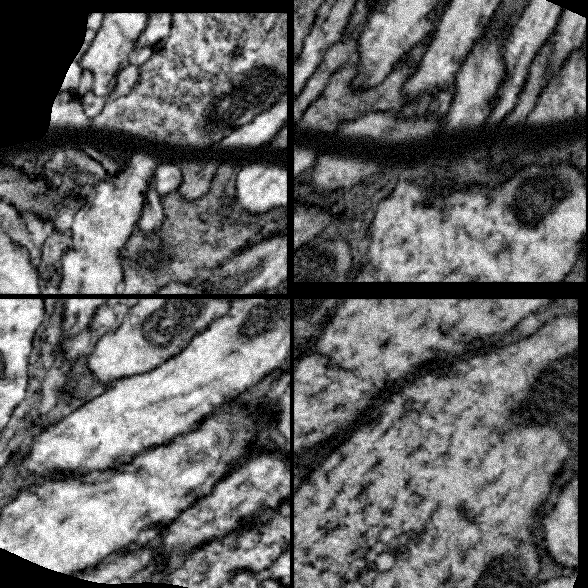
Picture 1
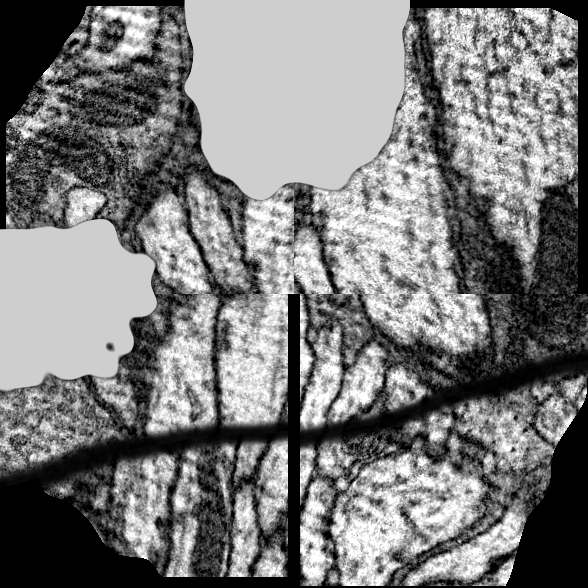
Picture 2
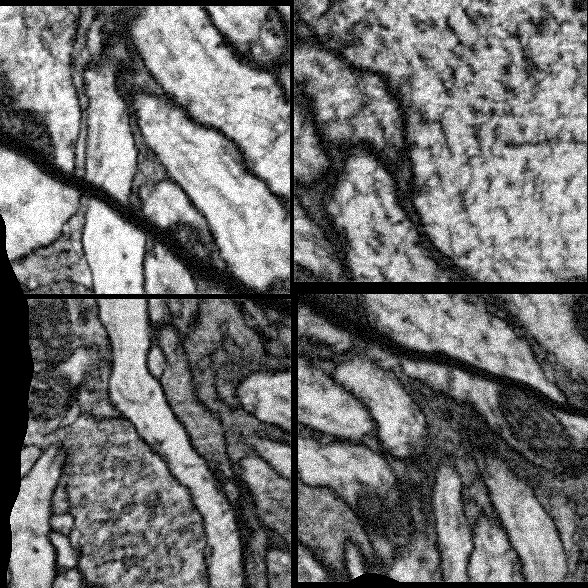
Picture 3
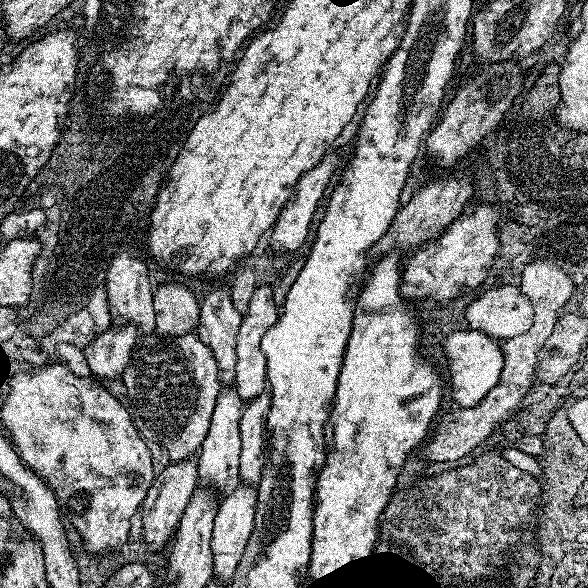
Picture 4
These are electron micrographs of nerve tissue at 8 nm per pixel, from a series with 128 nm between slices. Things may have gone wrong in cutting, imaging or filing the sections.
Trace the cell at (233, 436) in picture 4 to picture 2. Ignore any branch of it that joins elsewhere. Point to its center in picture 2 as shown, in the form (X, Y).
(275, 480)

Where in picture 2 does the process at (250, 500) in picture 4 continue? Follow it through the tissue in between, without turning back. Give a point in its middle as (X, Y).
(245, 535)

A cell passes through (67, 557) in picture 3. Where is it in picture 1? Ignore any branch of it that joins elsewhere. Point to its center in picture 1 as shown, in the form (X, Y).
(160, 22)

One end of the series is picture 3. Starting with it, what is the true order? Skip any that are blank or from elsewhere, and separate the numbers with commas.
3, 1, 2, 4

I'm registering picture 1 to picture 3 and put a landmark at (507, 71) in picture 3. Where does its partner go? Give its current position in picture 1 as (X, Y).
(380, 553)

